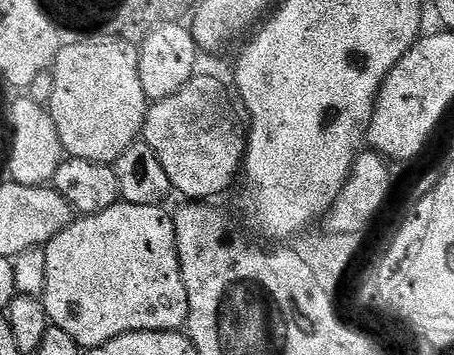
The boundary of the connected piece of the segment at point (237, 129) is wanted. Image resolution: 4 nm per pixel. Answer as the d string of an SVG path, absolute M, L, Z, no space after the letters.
M201 74L191 78L184 88L180 88L180 92L153 103L147 109L140 135L141 141L156 152L156 160L160 160L164 167L171 191L178 193L179 190L186 200L214 200L217 194L224 193L233 184L234 177L239 177L242 164L246 161L248 130L240 114L238 119L225 84L210 74Z

